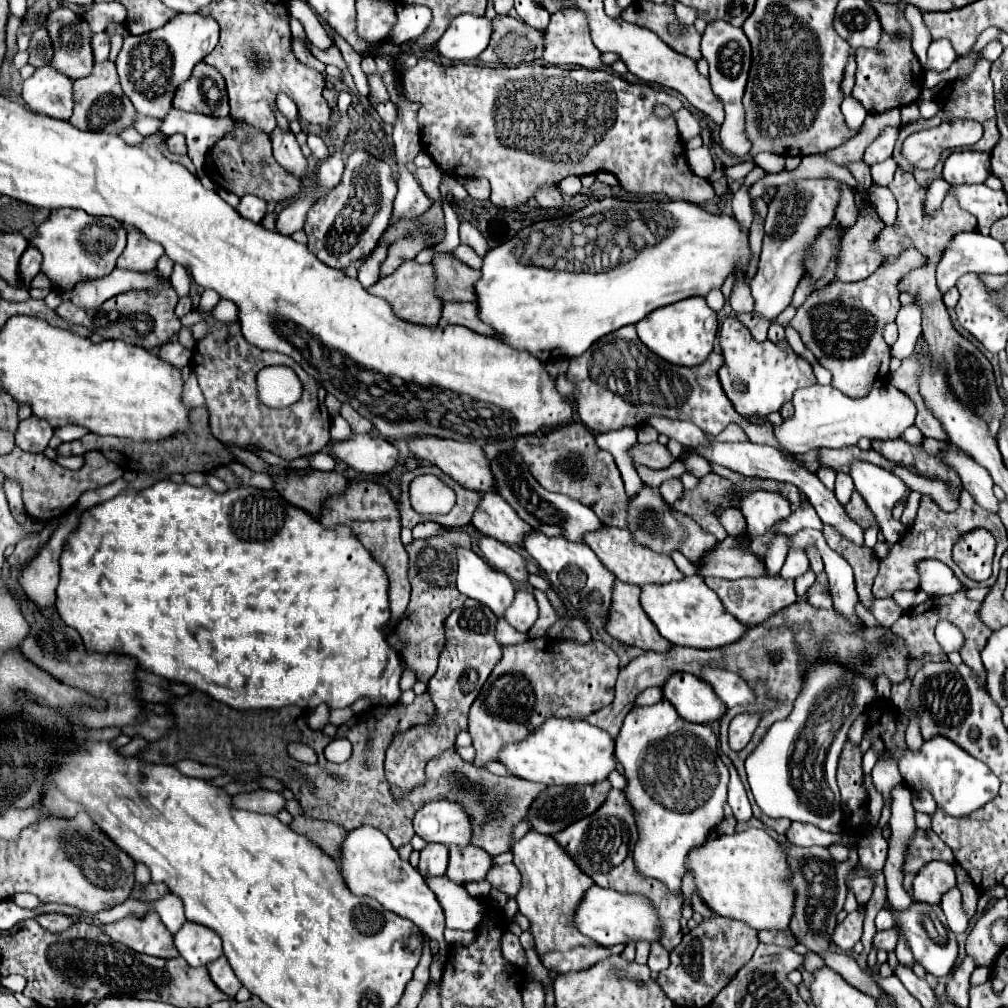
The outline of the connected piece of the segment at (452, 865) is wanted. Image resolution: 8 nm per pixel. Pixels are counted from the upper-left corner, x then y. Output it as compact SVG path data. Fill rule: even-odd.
M449 847L449 867L447 877L459 885L485 879L491 869L491 855L481 851L481 847Z

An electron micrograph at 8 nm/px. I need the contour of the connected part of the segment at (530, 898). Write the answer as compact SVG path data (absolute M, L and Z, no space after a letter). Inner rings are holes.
M529 831L525 837L521 837L515 843L511 851L515 855L513 863L517 865L523 877L523 887L515 899L519 903L519 911L531 923L529 933L533 935L535 951L545 969L557 975L585 971L591 969L601 959L619 955L625 949L625 945L617 945L617 947L597 945L593 939L577 931L575 911L581 899L585 897L585 891L593 885L593 881L579 871L579 867L573 863L573 859L569 859L565 849L557 845L557 841L553 841L549 835L539 835Z

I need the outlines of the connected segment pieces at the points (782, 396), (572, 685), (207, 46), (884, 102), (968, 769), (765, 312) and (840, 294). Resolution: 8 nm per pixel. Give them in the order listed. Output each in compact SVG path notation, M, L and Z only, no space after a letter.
M727 317L719 331L719 347L723 353L723 365L719 369L719 383L733 403L735 411L743 417L765 419L769 413L775 413L783 403L791 401L793 393L801 387L815 385L813 367L807 359L797 355L787 341L771 343L769 339L757 343L749 329L739 323L735 317Z
M541 637L503 649L501 661L491 671L479 697L471 705L469 735L475 747L475 767L495 761L501 747L523 741L547 719L585 719L613 701L619 657L603 641L585 645Z
M177 15L161 29L149 31L145 35L129 35L117 55L117 73L125 95L133 101L137 113L147 117L163 119L171 111L171 101L181 83L185 83L193 67L203 61L205 55L213 51L219 39L217 21L203 15Z
M885 35L879 47L857 49L857 73L852 95L857 97L857 101L869 113L881 113L893 107L911 105L919 99L921 91L923 91L923 67L915 59L909 39L895 39Z
M931 737L929 741L923 741L919 751L905 749L899 761L901 777L905 779L907 787L913 791L929 791L947 815L953 817L965 817L977 809L981 809L985 803L995 799L999 791L999 779L987 769L985 763L971 757L965 749L955 745L947 737Z
M797 179L775 189L765 217L763 251L759 259L757 277L751 279L751 291L755 299L755 313L773 321L791 303L793 291L805 275L803 257L809 245L815 243L819 233L831 225L835 209L841 199L841 183L827 179Z
M915 249L889 257L881 263L877 273L857 283L833 281L813 291L791 319L791 327L801 335L805 347L817 357L817 361L831 371L831 385L849 397L865 397L873 385L881 379L881 367L889 367L891 353L883 341L883 327L895 321L901 307L899 281L917 267L923 267L927 259Z

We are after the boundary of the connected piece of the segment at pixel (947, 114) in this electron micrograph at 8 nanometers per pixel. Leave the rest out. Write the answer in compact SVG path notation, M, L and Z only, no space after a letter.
M981 59L977 63L977 69L967 77L967 81L951 81L947 83L945 91L941 93L939 97L939 113L933 117L933 119L919 119L915 123L909 123L909 125L901 125L899 127L899 139L895 143L895 155L901 155L901 143L905 141L907 135L923 129L923 127L935 127L943 121L955 121L955 119L969 119L969 121L977 121L983 125L983 137L977 141L976 144L970 148L975 151L982 151L985 153L991 153L993 147L999 143L999 131L997 131L997 125L995 125L995 107L993 107L993 81L989 77L989 69L991 69L991 63L987 59Z

